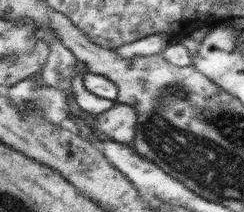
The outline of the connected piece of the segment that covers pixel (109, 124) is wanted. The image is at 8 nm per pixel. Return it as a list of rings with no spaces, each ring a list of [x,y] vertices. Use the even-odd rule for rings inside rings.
[[[116,103],[112,109],[97,114],[94,129],[114,141],[131,144],[135,137],[136,120],[135,109],[124,103]]]

